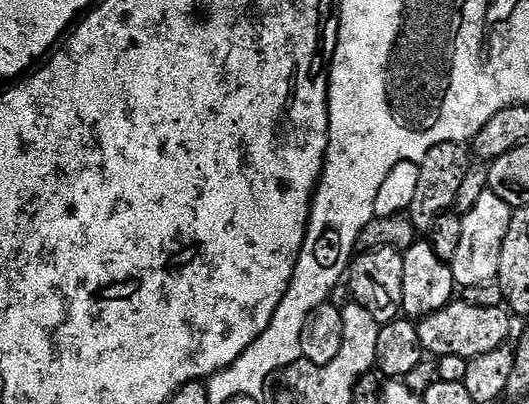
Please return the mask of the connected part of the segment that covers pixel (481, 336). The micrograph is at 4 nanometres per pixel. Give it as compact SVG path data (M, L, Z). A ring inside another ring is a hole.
M453 300L445 308L441 308L441 312L433 312L418 319L417 325L421 344L428 355L436 359L461 356L470 360L477 356L485 356L485 352L493 352L493 348L508 345L511 321L512 315L503 306L475 307L462 300Z

